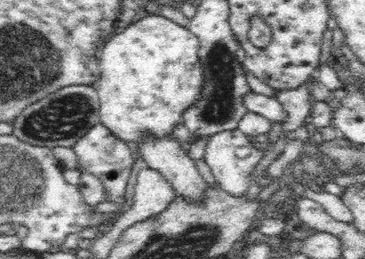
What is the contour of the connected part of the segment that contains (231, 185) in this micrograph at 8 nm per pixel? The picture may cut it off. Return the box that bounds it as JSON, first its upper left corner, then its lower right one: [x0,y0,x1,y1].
[203,130,264,196]

